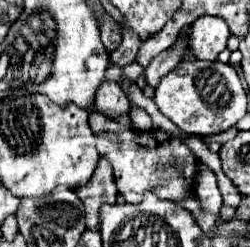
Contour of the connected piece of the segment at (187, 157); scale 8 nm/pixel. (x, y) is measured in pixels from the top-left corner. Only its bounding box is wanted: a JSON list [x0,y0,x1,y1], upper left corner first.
[88,113,198,203]

